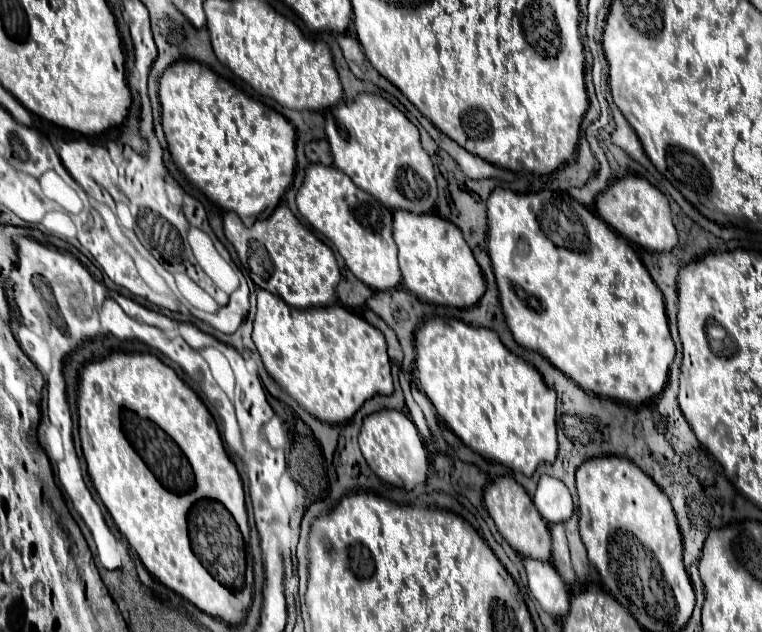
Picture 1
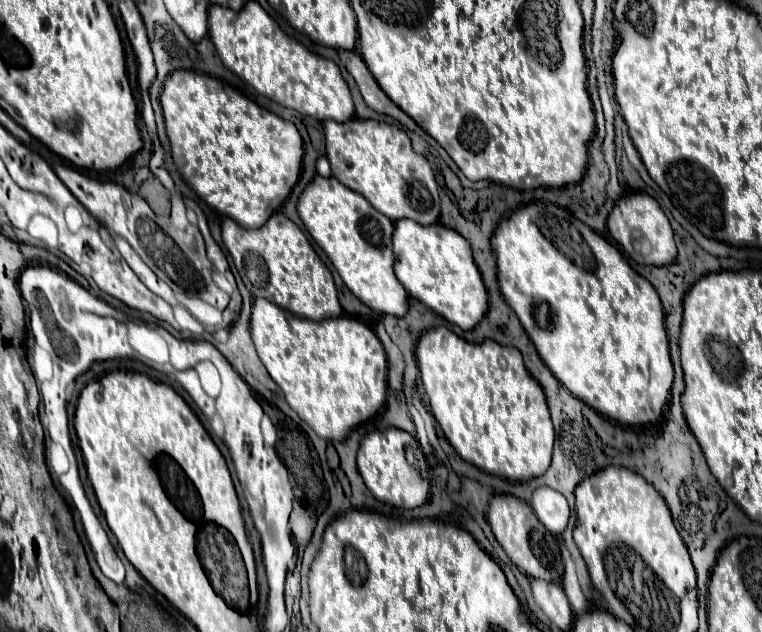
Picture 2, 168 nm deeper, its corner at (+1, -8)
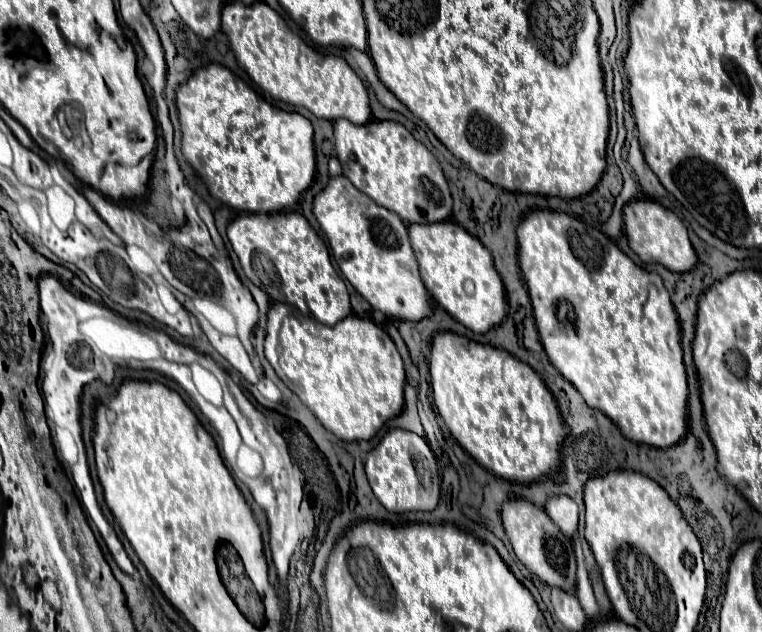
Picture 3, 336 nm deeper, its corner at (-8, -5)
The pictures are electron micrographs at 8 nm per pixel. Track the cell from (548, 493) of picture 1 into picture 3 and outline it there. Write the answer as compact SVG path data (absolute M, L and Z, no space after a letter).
M551 495L545 505L547 515L555 521L555 525L567 535L575 535L579 521L579 507L567 495Z

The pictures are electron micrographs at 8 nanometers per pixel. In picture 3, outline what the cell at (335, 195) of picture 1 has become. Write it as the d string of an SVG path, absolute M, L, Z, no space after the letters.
M345 175L329 179L327 187L315 195L313 213L331 245L333 257L335 257L341 273L371 303L373 309L385 313L387 317L409 319L409 321L417 321L417 319L423 319L425 315L429 315L431 301L429 301L427 289L419 277L419 267L417 267L417 261L415 261L415 255L411 251L411 243L407 237L407 227L399 219L399 215L391 213L389 209L379 207L375 201L365 197Z

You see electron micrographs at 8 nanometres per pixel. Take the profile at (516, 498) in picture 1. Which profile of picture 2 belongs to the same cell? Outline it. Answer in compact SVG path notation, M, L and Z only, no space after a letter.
M508 494L494 496L488 508L488 522L492 526L498 544L504 548L508 558L518 566L518 570L522 570L530 578L542 578L560 584L564 564L562 564L558 540L542 526L542 522L536 518L532 508L524 500Z

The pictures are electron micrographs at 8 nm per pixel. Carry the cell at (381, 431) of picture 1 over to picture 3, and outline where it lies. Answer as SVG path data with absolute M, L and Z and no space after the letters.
M391 429L365 457L365 473L379 503L393 513L433 511L439 503L439 467L423 437L405 429Z

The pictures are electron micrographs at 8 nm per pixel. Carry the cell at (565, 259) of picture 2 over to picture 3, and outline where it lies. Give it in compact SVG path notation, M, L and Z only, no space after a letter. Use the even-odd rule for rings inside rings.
M535 209L531 213L525 215L525 219L519 223L517 227L517 237L519 237L519 269L523 275L523 285L527 287L531 305L533 305L533 315L535 315L535 323L537 323L537 331L541 337L541 343L545 347L547 357L551 359L551 363L559 369L559 373L571 381L577 391L583 395L583 399L587 401L587 405L591 409L599 409L601 413L605 413L621 431L627 439L633 439L637 443L647 443L653 447L673 447L675 443L679 443L687 431L687 377L685 377L685 365L683 365L683 353L681 353L681 343L679 343L679 321L677 321L677 313L671 305L669 293L665 291L665 285L661 281L659 275L649 273L645 269L641 269L639 265L635 265L607 235L603 235L599 229L585 225L581 219L567 215L567 213L557 213L557 211L549 211L549 209ZM561 303L571 303L573 311L575 311L575 321L569 321L567 317L559 315L559 305Z

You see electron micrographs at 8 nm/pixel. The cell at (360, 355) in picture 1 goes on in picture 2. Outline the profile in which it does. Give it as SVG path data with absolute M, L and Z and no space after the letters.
M256 298L252 306L250 332L254 348L272 380L282 388L286 402L298 416L324 440L344 440L354 426L374 418L386 404L388 360L378 336L362 322L342 316L322 322L300 320L300 316L276 306L270 300Z

